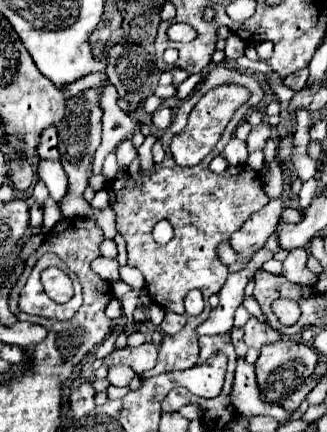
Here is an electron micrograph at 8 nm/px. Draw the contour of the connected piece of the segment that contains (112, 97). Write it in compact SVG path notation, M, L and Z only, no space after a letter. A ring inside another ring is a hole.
M106 84L100 88L100 108L104 112L102 116L102 144L96 150L96 158L94 158L94 174L102 172L102 164L104 158L116 150L116 146L126 140L132 138L132 134L136 130L140 130L144 136L150 134L150 128L146 124L138 126L126 112L120 110L118 102L116 102L116 88L112 84Z

